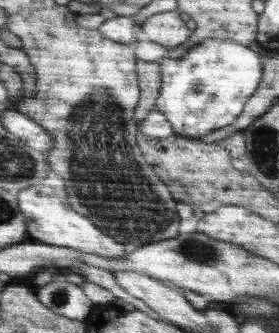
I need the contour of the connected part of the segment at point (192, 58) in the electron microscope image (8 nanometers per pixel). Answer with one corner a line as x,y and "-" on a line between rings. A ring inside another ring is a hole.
207,39
193,47
182,59
166,59
160,63
161,91
157,95
157,109
171,123
173,133
188,138
199,138
216,129
226,127
242,113
246,100
256,91
262,77
261,56
253,48
234,41

